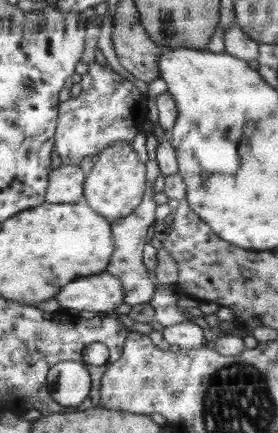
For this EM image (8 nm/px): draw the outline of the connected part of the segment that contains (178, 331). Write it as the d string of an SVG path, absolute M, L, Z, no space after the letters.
M194 320L164 327L162 335L169 345L176 345L182 350L204 347L209 337L202 322Z

